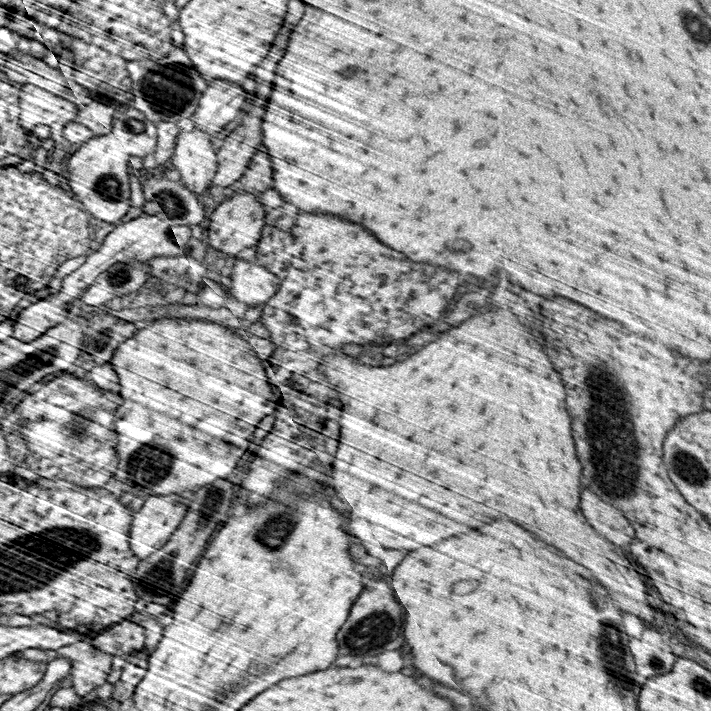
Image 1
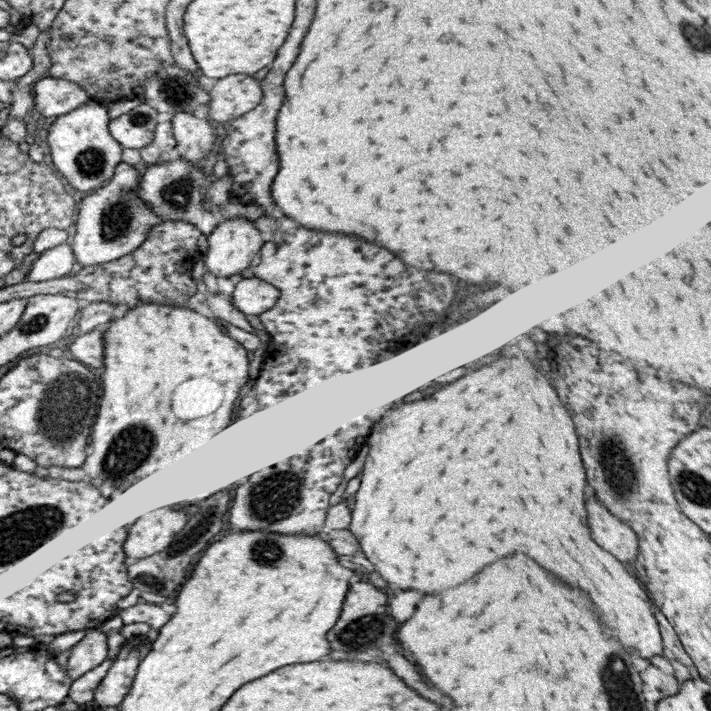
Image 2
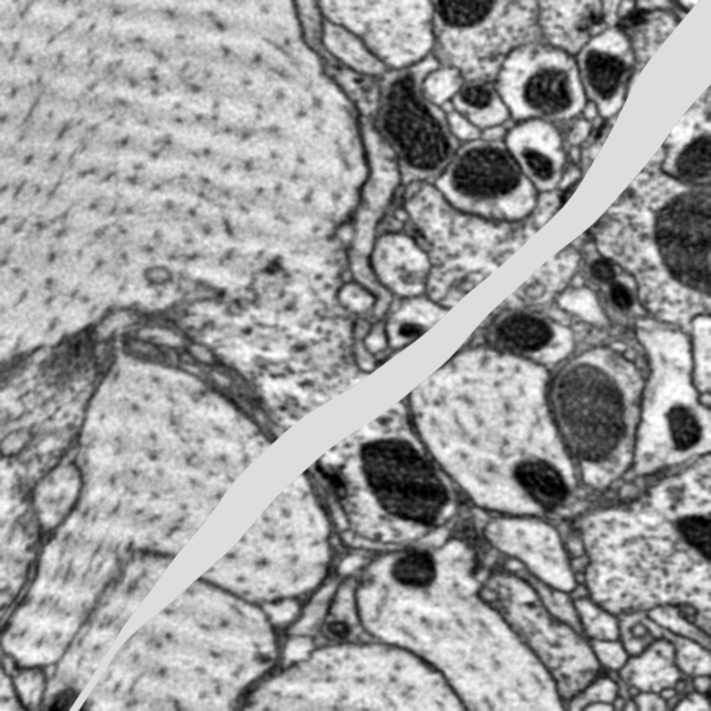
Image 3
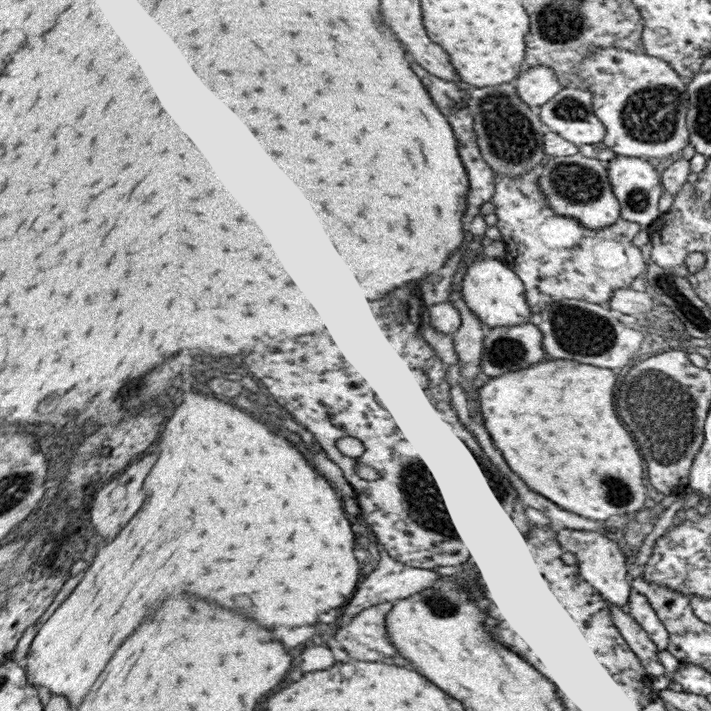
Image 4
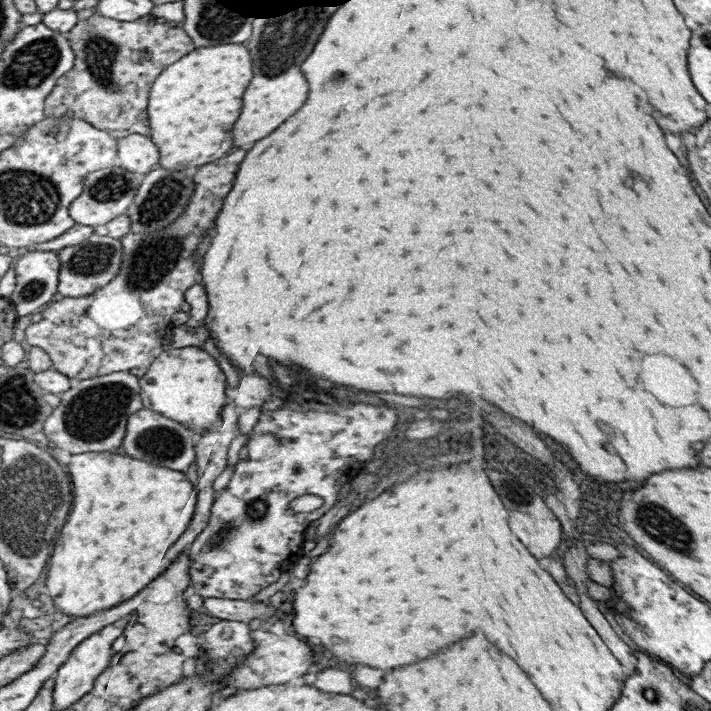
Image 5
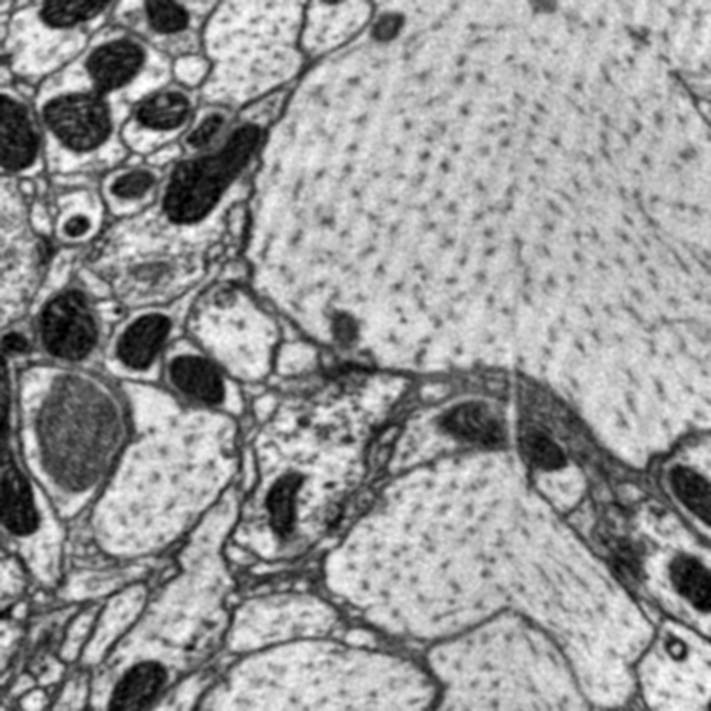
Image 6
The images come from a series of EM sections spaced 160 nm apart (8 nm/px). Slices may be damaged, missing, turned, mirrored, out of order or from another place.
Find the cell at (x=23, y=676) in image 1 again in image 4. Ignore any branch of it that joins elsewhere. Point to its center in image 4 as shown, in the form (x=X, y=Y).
(x=695, y=679)

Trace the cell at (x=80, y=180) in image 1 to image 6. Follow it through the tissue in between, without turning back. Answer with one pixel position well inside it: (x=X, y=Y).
(x=81, y=216)

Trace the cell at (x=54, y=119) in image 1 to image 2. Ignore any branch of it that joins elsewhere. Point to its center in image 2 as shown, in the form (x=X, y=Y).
(x=8, y=61)

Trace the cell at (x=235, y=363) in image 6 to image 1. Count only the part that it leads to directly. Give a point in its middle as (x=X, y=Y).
(x=237, y=224)

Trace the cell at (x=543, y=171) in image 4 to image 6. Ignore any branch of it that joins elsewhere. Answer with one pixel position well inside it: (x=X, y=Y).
(x=125, y=191)

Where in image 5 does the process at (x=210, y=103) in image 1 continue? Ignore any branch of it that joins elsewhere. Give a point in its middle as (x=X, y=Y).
(x=285, y=34)

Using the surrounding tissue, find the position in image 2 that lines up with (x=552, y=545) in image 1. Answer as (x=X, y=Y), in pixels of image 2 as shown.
(x=568, y=572)

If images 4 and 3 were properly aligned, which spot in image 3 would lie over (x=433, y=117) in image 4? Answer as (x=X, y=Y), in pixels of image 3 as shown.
(x=335, y=100)

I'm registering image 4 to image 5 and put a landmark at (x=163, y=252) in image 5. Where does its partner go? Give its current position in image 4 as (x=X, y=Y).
(x=510, y=172)

